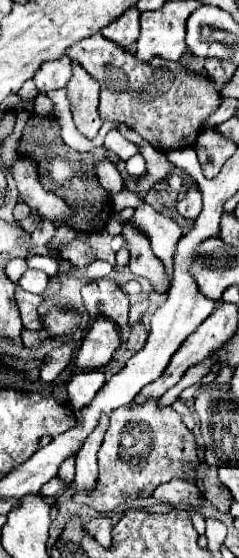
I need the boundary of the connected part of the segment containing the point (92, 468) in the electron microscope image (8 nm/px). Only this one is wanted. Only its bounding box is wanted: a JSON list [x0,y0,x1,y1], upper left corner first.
[70,416,108,490]

